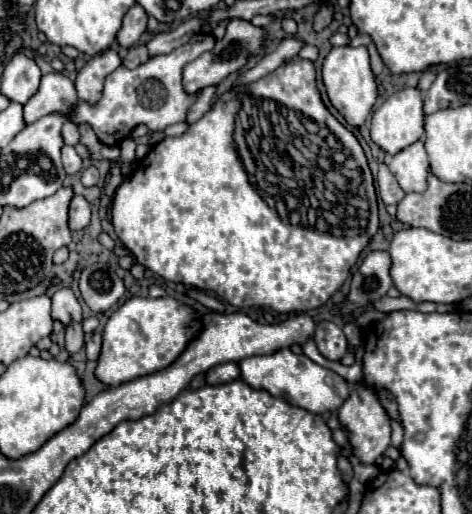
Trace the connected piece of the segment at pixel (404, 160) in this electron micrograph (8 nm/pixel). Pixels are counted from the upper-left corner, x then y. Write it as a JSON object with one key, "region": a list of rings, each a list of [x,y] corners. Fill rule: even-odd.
{"region":[[[420,140],[400,150],[398,154],[394,154],[388,168],[404,192],[424,192],[426,190],[428,156]]]}

